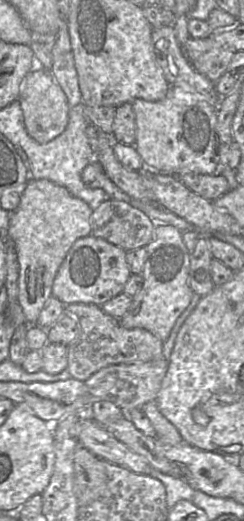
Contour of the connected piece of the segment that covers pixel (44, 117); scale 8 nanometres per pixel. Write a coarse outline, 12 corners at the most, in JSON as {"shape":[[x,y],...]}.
{"shape":[[36,63],[18,100],[29,136],[50,142],[70,106],[50,70]]}

